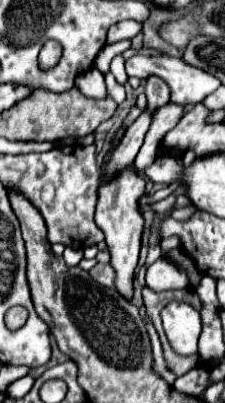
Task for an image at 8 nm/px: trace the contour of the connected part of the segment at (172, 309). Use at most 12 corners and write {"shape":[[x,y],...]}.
{"shape":[[185,301],[161,311],[165,335],[181,355],[197,353],[201,315]]}

